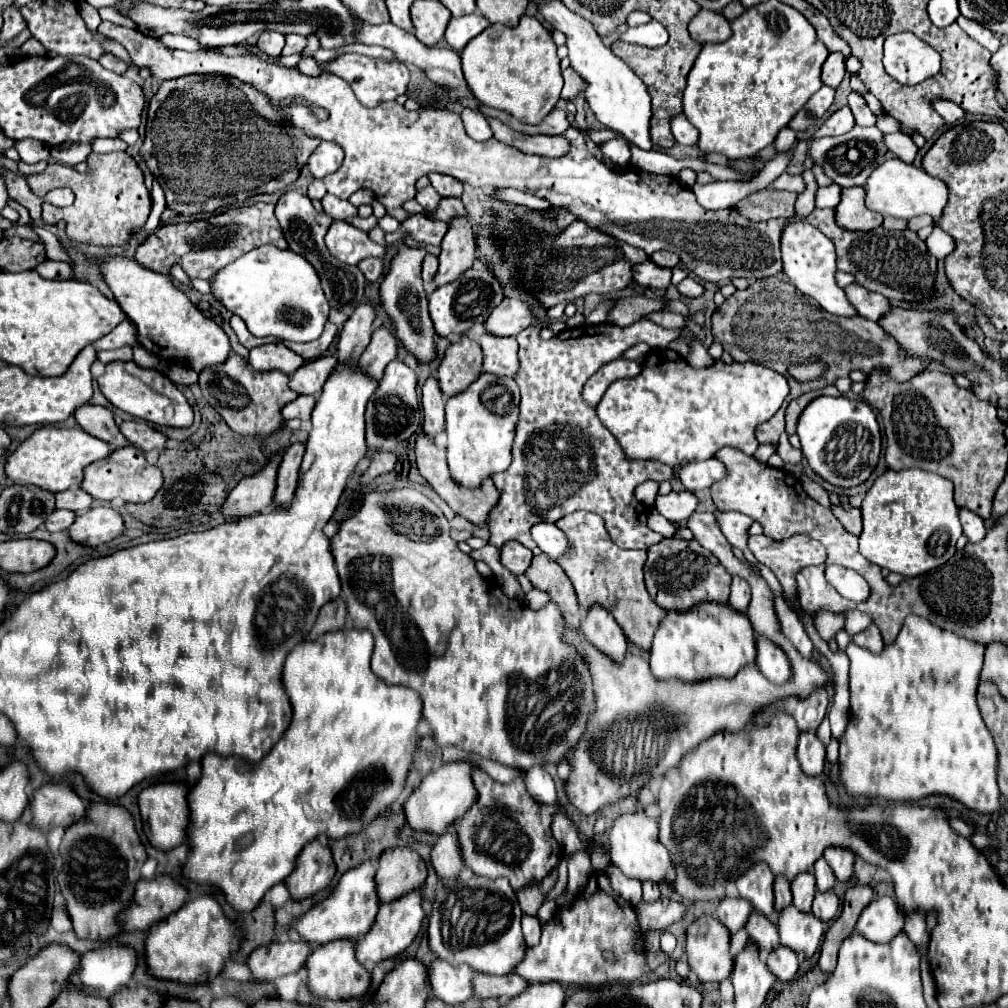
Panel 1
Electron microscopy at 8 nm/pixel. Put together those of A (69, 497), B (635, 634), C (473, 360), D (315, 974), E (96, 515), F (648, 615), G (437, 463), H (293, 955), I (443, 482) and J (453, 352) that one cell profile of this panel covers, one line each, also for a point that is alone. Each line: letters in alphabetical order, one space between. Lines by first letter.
A
B F
C J
D
E
G I
H

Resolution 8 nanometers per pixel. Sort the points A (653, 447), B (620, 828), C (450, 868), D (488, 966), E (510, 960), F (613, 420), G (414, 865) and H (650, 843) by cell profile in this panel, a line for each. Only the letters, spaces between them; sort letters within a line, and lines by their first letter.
A F
B H
C
D E
G

